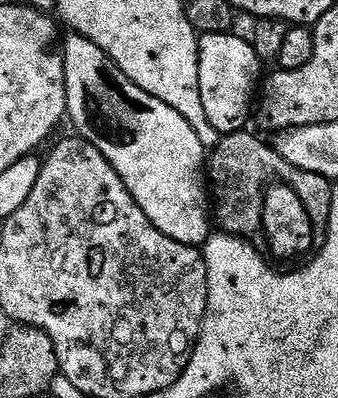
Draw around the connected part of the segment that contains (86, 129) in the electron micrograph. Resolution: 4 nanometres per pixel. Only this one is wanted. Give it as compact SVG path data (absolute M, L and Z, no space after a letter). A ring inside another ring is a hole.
M69 32L63 38L62 52L66 71L66 117L69 122L72 120L76 128L73 130L106 155L110 167L114 167L122 183L126 183L126 191L130 191L134 203L146 211L146 219L150 219L162 235L170 235L170 239L178 243L203 246L210 236L210 189L206 184L206 150L202 139L198 139L198 131L194 131L170 103L162 103L162 99L154 99L154 95L146 95L142 87L130 83L98 43L90 43L90 39Z

